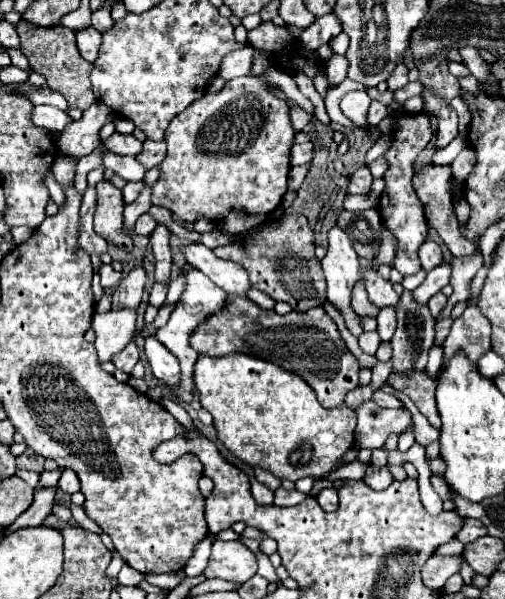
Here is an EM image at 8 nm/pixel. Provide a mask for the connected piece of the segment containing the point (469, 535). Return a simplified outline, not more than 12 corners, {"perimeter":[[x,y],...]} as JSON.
{"perimeter":[[465,518],[457,540],[463,544],[487,536],[483,522]]}

